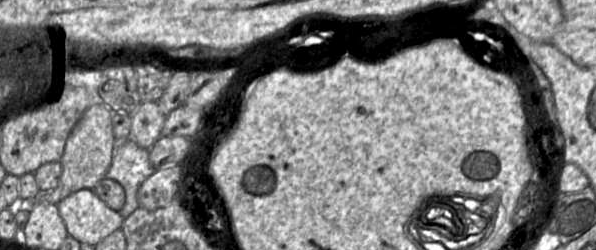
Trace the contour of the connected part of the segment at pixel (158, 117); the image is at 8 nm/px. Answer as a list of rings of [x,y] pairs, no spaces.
[[[156,102],[142,103],[135,112],[130,112],[131,130],[129,139],[139,147],[150,149],[160,138],[166,116]]]

